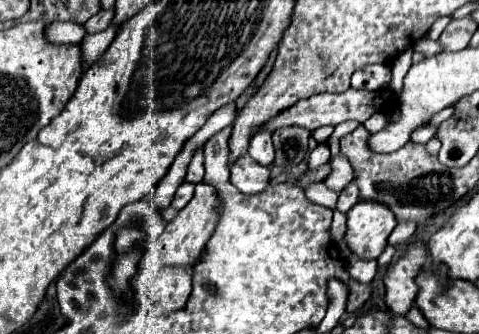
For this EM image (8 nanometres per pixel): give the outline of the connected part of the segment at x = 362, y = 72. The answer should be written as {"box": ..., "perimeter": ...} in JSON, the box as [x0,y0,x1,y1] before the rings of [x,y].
{"box":[351,65,391,89],"perimeter":[[[365,65],[353,73],[351,87],[379,89],[381,85],[389,85],[389,81],[391,81],[391,67],[389,65]]]}

